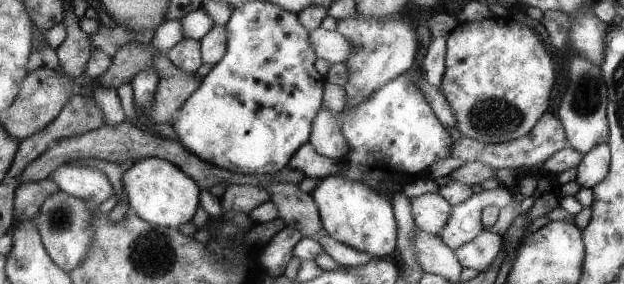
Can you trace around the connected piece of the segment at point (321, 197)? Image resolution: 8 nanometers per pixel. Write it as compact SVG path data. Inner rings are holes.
M328 174L316 178L309 194L319 211L325 233L332 239L367 253L374 259L386 257L386 254L394 251L397 227L389 197L385 193L378 193L362 182L340 174Z

